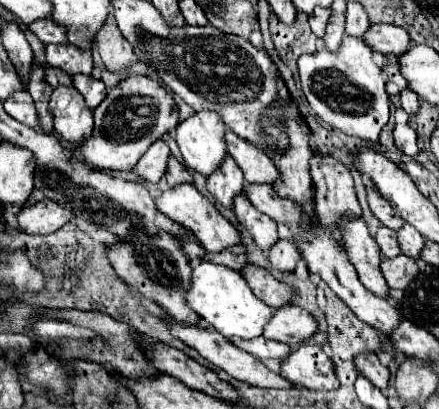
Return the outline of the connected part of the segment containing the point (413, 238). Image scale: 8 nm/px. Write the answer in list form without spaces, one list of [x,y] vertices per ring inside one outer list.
[[[405,223],[405,225],[397,231],[397,241],[399,241],[399,247],[401,247],[401,251],[403,251],[405,255],[409,255],[409,257],[413,257],[413,259],[419,257],[419,251],[421,251],[421,247],[423,247],[423,237],[421,237],[415,229],[411,229],[411,225]]]

